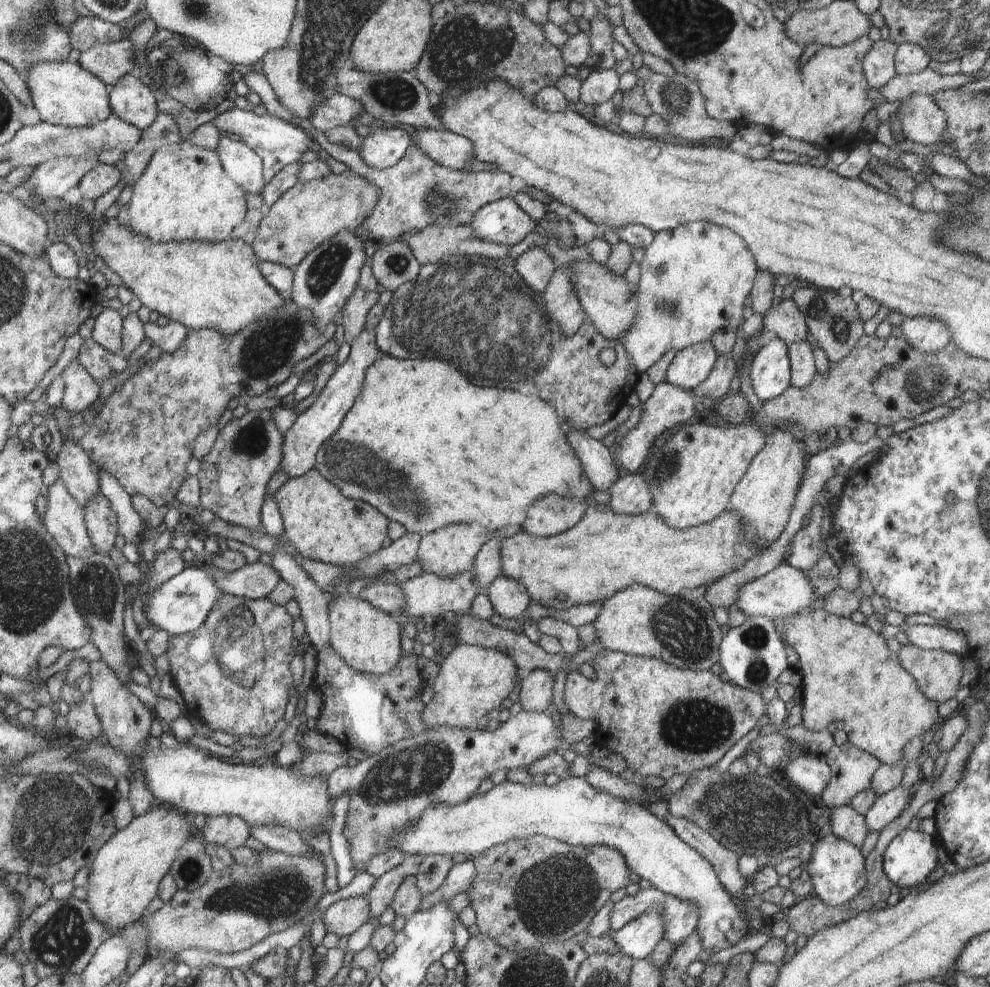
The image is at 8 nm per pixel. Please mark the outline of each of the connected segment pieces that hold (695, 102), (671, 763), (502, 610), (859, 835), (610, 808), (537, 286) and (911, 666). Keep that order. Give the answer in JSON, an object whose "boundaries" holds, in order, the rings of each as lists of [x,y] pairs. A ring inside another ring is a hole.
{"boundaries":[[[[652,73],[644,81],[644,92],[654,114],[670,123],[671,132],[668,139],[683,139],[684,142],[700,142],[708,138],[720,138],[732,141],[737,138],[738,127],[730,121],[719,121],[712,118],[705,109],[704,99],[698,85],[680,73],[663,75]]],[[[602,647],[591,666],[596,678],[587,678],[578,671],[568,672],[564,702],[578,718],[594,718],[598,729],[599,752],[624,756],[627,766],[638,778],[660,776],[664,780],[680,774],[689,774],[713,767],[734,744],[758,725],[767,707],[759,694],[723,682],[712,671],[679,669],[660,659],[639,657]]],[[[504,574],[492,581],[487,595],[491,606],[500,616],[519,620],[524,617],[531,601],[526,587]]],[[[840,805],[832,809],[830,824],[834,835],[850,841],[861,850],[868,830],[865,827],[863,816],[855,811],[851,805]]],[[[568,777],[567,779],[562,779],[558,783],[548,786],[545,784],[537,785],[535,783],[530,784],[530,786],[526,786],[525,784],[520,783],[512,783],[511,781],[506,781],[505,783],[495,785],[490,791],[483,795],[476,795],[472,798],[469,798],[467,801],[464,801],[462,804],[456,805],[455,807],[451,807],[445,804],[434,804],[429,806],[424,814],[412,825],[413,828],[405,831],[400,839],[397,839],[397,844],[395,847],[400,851],[404,852],[406,855],[415,855],[418,853],[419,855],[424,855],[425,857],[428,855],[450,855],[451,857],[454,854],[465,854],[467,857],[475,857],[479,855],[481,852],[488,850],[490,847],[496,846],[497,844],[504,844],[512,839],[527,839],[531,836],[536,835],[544,835],[549,839],[556,839],[563,843],[568,843],[569,845],[574,846],[583,846],[587,847],[590,845],[606,845],[611,846],[612,848],[616,848],[619,850],[625,858],[627,865],[629,868],[640,878],[646,878],[648,882],[650,882],[651,886],[655,889],[661,890],[664,894],[672,895],[673,897],[679,898],[681,901],[688,901],[689,903],[694,903],[701,911],[699,916],[699,921],[697,924],[696,930],[700,933],[701,941],[703,944],[703,948],[706,950],[715,950],[720,951],[724,948],[730,947],[730,944],[736,944],[742,936],[746,934],[746,932],[750,929],[747,925],[747,919],[744,917],[742,913],[742,908],[740,903],[729,894],[724,888],[723,884],[718,880],[716,873],[713,871],[712,865],[706,860],[698,851],[695,851],[691,846],[688,846],[683,840],[680,840],[679,836],[675,835],[674,830],[668,826],[663,820],[658,819],[656,815],[652,814],[646,807],[639,805],[638,803],[631,803],[630,801],[625,801],[624,799],[612,796],[607,792],[592,788],[592,785],[589,785],[584,777]]],[[[530,247],[514,261],[514,268],[536,296],[541,296],[556,266],[543,247]]],[[[912,644],[904,645],[897,652],[899,663],[916,681],[917,687],[928,700],[939,705],[956,696],[958,684],[962,678],[963,663],[961,657],[953,652],[936,649],[921,649]]]]}

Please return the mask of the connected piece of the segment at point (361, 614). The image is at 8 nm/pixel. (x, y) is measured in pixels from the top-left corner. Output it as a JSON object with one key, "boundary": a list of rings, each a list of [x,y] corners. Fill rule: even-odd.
{"boundary":[[[348,593],[329,601],[329,623],[331,630],[329,644],[353,671],[375,675],[389,673],[403,654],[400,619],[374,608],[361,596],[353,598]]]}

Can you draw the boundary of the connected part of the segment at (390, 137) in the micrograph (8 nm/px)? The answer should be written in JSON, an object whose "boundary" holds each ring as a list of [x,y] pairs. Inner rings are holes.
{"boundary":[[[379,127],[361,138],[357,153],[370,168],[387,169],[406,154],[410,143],[411,138],[404,129]]]}

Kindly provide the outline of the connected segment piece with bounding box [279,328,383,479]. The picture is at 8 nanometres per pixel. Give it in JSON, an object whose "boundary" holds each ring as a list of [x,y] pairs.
{"boundary":[[[375,328],[362,331],[350,342],[350,346],[350,353],[345,362],[337,366],[318,398],[304,412],[298,413],[296,420],[283,436],[283,453],[279,469],[290,479],[304,476],[315,468],[318,449],[340,428],[343,418],[360,394],[367,368],[383,356],[375,345]]]}

